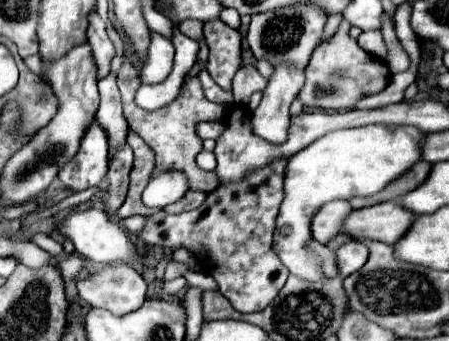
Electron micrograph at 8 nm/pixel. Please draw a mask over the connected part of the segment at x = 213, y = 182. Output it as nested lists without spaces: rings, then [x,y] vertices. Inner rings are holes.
[[[123,61],[116,80],[121,93],[123,112],[129,129],[137,133],[155,151],[157,165],[155,165],[153,175],[159,175],[161,171],[167,171],[167,169],[177,169],[177,171],[183,171],[189,177],[191,189],[199,189],[199,191],[207,191],[207,193],[211,193],[213,189],[217,189],[219,187],[217,173],[215,171],[201,171],[197,167],[197,163],[195,163],[197,153],[203,149],[203,141],[195,133],[195,127],[197,127],[197,123],[203,123],[203,121],[221,121],[225,107],[219,105],[219,103],[211,103],[203,95],[203,87],[201,87],[199,77],[193,77],[181,89],[179,97],[171,105],[161,107],[157,111],[139,109],[134,102],[135,91],[139,89],[141,80],[137,74],[137,68],[130,61]]]

